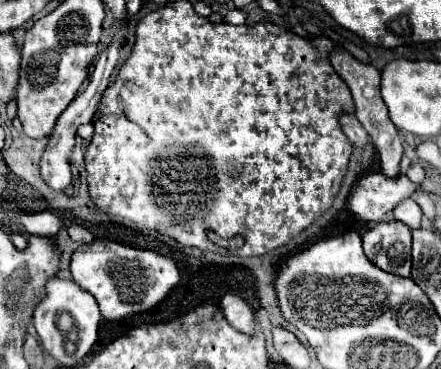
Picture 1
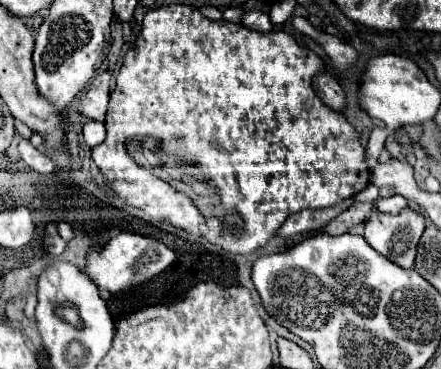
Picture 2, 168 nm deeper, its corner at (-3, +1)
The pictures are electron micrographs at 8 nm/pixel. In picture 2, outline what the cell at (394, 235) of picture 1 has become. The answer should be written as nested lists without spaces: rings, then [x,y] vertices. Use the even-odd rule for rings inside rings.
[[[405,207],[395,215],[373,211],[365,221],[365,239],[375,251],[409,269],[413,267],[423,229],[425,217],[411,207]]]

